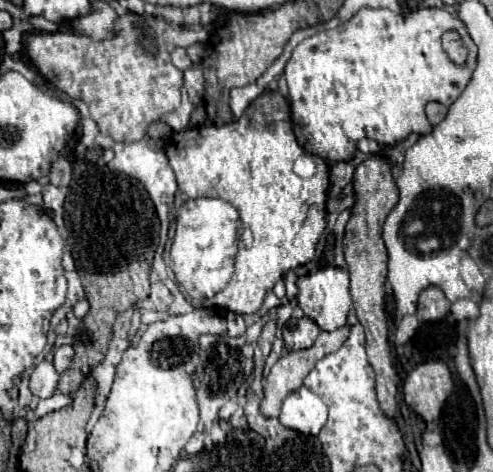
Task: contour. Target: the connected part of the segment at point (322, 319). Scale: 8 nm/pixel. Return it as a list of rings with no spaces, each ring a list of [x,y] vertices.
[[[327,266],[319,269],[315,274],[301,276],[297,280],[297,302],[307,318],[311,318],[321,330],[337,330],[347,324],[347,314],[351,310],[351,296],[349,296],[349,274],[341,272],[338,267]]]

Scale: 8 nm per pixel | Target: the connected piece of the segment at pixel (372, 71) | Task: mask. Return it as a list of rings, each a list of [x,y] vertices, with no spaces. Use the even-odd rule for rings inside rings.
[[[361,8],[349,22],[319,32],[303,40],[285,66],[285,78],[289,84],[291,98],[291,120],[297,142],[311,154],[321,156],[327,162],[351,160],[357,150],[357,140],[363,136],[379,142],[379,146],[395,146],[409,132],[427,134],[431,126],[425,126],[425,104],[441,102],[451,106],[457,96],[465,90],[475,70],[477,46],[469,38],[465,24],[451,12],[441,8],[419,8],[407,16],[397,16],[391,10]],[[449,30],[459,32],[469,58],[463,66],[457,66],[447,58],[441,46],[441,36]]]

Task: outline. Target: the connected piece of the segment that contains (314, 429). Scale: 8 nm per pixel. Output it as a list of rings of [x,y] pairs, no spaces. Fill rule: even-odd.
[[[303,386],[285,398],[279,420],[285,428],[305,436],[317,436],[327,422],[327,408],[317,394]]]

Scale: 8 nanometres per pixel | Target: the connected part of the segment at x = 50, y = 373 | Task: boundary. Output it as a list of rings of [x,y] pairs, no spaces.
[[[43,360],[31,372],[31,384],[29,386],[37,398],[49,398],[57,390],[57,380],[59,380],[59,374],[53,368],[53,364],[49,360]]]

